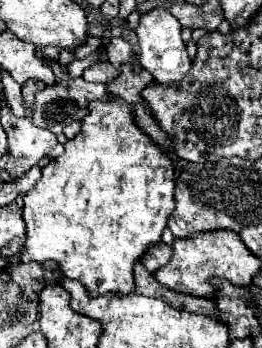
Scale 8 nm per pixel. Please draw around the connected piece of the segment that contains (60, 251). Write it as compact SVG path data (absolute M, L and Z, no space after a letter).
M134 62L120 66L116 80L108 82L110 100L94 100L88 106L88 116L82 120L80 134L64 144L64 154L54 158L42 168L42 178L24 196L24 222L28 228L22 262L36 260L56 260L60 264L60 274L72 280L80 280L90 296L108 292L130 294L134 292L132 268L134 262L156 242L160 242L166 220L174 210L174 158L170 158L160 146L144 136L134 118L134 106L146 104L140 96L142 88L150 86L154 76L140 68L134 72Z

